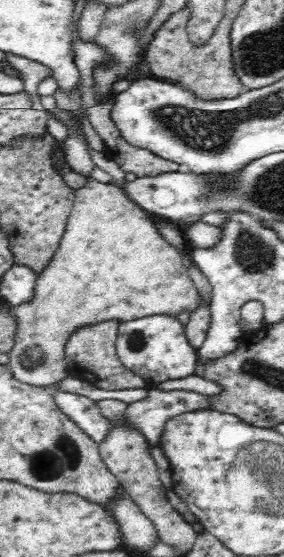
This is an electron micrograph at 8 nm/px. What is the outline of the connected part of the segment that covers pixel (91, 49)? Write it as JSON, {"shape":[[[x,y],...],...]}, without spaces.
{"shape":[[[75,38],[73,44],[73,56],[75,56],[75,64],[81,72],[81,80],[83,80],[83,86],[81,88],[81,94],[83,94],[83,104],[85,108],[91,108],[95,106],[97,102],[95,96],[93,96],[93,78],[91,78],[91,70],[99,64],[107,64],[109,62],[109,56],[105,54],[105,50],[101,50],[99,46],[93,46],[93,42],[83,42],[81,38]]]}

